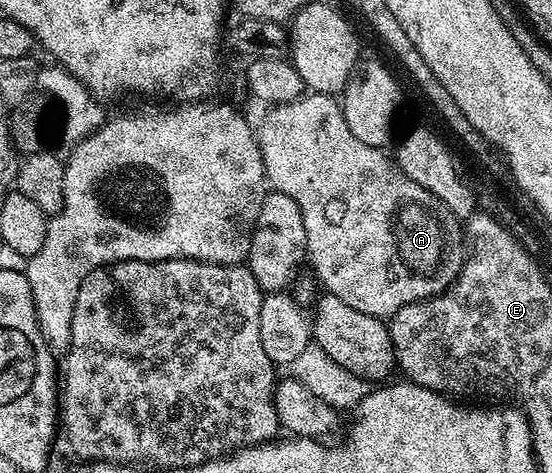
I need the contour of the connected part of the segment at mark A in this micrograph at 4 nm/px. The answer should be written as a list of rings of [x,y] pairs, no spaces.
[[[305,92],[301,97],[291,100],[290,103],[274,105],[268,112],[270,114],[261,122],[261,130],[259,126],[256,131],[257,143],[261,149],[261,159],[265,169],[265,181],[276,193],[291,196],[291,200],[295,200],[295,204],[299,204],[299,212],[303,216],[303,228],[305,229],[307,262],[308,265],[313,265],[313,270],[317,273],[318,278],[316,281],[318,283],[321,281],[328,293],[339,296],[339,300],[343,300],[343,304],[351,304],[351,308],[359,308],[359,312],[367,312],[371,316],[385,320],[395,312],[399,312],[399,308],[412,302],[422,302],[433,298],[457,281],[467,253],[466,247],[463,245],[462,223],[436,196],[427,192],[427,188],[415,184],[415,180],[410,180],[397,167],[396,161],[390,155],[389,158],[385,155],[386,151],[382,147],[363,144],[363,140],[358,140],[351,133],[351,128],[347,128],[347,120],[343,116],[336,97]]]

